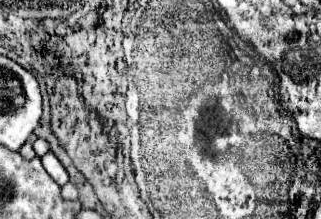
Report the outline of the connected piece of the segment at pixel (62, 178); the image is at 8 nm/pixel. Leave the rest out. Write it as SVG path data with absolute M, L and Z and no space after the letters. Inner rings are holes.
M46 152L42 158L40 158L44 170L50 174L50 178L58 184L58 186L64 186L68 182L68 172L64 170L64 166L60 164L60 160L52 154L52 152Z

